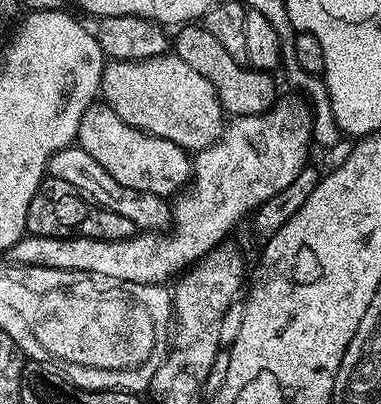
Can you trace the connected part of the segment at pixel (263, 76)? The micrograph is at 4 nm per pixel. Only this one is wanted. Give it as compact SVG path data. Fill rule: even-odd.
M184 26L177 36L174 36L174 54L202 74L202 78L209 80L220 99L220 105L229 117L249 116L265 112L271 104L276 103L278 91L273 77L266 72L260 72L256 68L249 68L244 64L234 62L230 54L211 34L206 34L202 26Z

